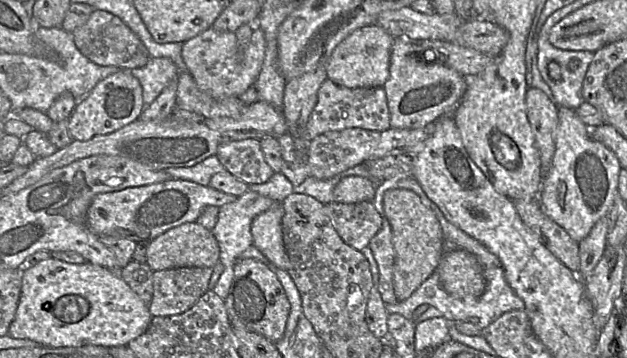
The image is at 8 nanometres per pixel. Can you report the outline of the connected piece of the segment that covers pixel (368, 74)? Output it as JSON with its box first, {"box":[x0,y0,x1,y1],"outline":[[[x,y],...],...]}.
{"box":[325,24,394,88],"outline":[[[373,24],[359,28],[346,37],[325,61],[327,79],[347,88],[383,87],[389,77],[391,49],[394,37]]]}

